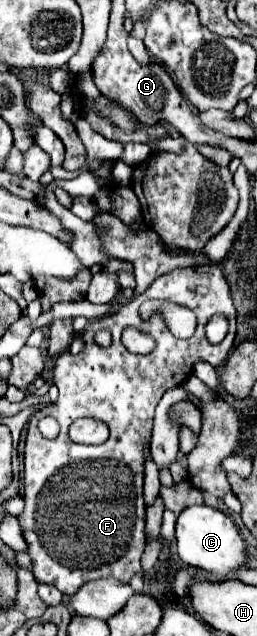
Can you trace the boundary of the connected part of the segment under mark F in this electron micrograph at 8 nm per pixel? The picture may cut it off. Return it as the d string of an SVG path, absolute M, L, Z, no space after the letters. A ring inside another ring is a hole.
M177 267L153 281L145 293L131 299L117 313L87 325L81 337L85 339L85 349L79 355L65 351L55 361L53 383L59 389L59 399L47 409L33 413L29 419L23 469L25 509L17 517L33 563L33 577L37 583L55 585L65 595L73 595L77 587L87 581L115 577L123 583L131 583L133 575L145 575L141 567L141 555L147 545L143 445L151 437L155 407L163 393L181 385L191 375L197 359L219 367L231 353L235 339L235 307L229 295L229 283L219 267ZM149 299L171 301L191 309L197 315L193 337L173 337L161 313L143 321L139 305ZM215 313L223 313L229 321L227 337L219 345L211 345L205 337L205 325ZM127 327L135 327L153 337L155 349L147 355L129 353L121 341L121 333ZM101 329L111 333L109 347L95 343L95 333ZM85 415L101 419L109 427L109 441L101 445L79 445L69 439L69 425ZM43 417L55 417L61 425L61 433L55 441L41 435L37 423Z

